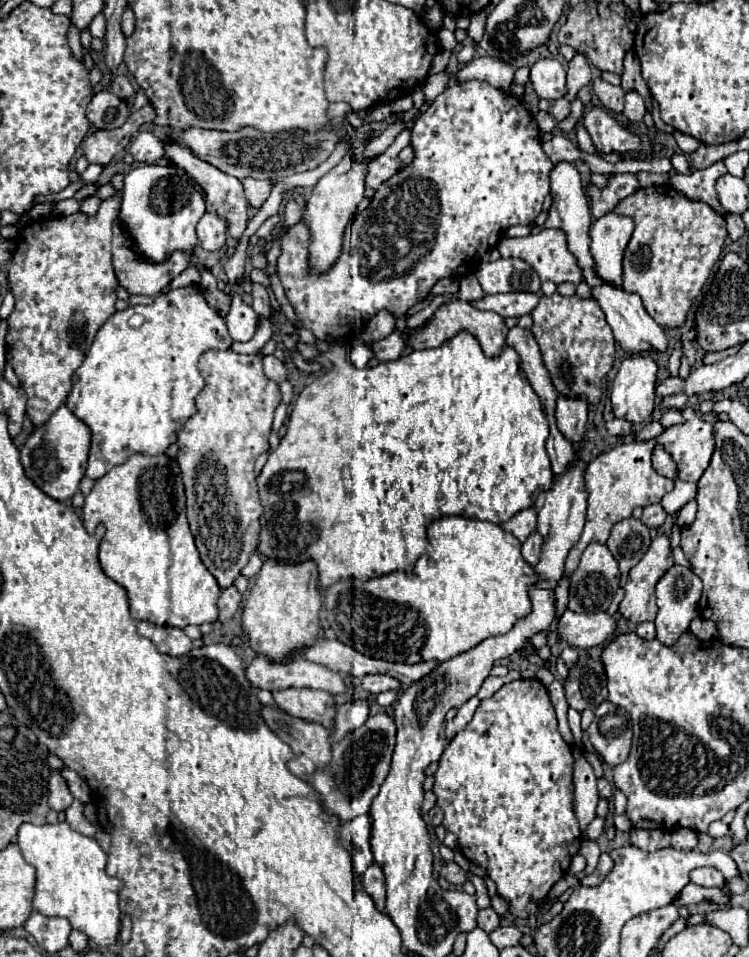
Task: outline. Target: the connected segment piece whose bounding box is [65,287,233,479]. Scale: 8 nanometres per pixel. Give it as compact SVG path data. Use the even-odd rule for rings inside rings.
M179 287L179 289L171 289L167 293L161 293L159 297L155 297L155 301L151 305L135 305L135 307L127 307L125 311L117 311L113 313L105 325L101 325L101 329L97 331L85 359L83 359L83 365L75 371L73 375L73 389L67 397L67 407L83 421L87 423L87 427L91 429L91 451L89 451L89 461L87 461L87 477L91 479L101 479L109 469L113 469L115 465L121 465L127 461L127 457L131 457L133 453L145 453L145 455L159 455L159 453L165 453L165 449L175 443L175 437L177 437L177 427L181 425L181 421L185 423L193 413L195 413L195 397L197 393L203 389L205 381L203 377L199 375L199 369L197 369L197 359L203 351L207 349L229 349L233 345L233 339L229 337L229 331L227 331L227 325L225 325L225 319L213 311L205 297L201 295L201 291L197 291L195 287Z

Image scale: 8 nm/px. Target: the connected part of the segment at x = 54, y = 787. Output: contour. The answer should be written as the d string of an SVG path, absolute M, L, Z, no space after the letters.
M51 769L49 779L49 807L53 811L65 811L73 801L73 795L69 793L69 787L65 785L65 779L57 769Z

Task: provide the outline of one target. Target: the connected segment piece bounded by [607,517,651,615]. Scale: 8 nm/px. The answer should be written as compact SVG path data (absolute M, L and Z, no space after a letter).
M633 517L623 519L611 529L611 535L607 539L607 547L619 563L621 576L619 588L607 610L609 614L613 615L618 612L619 604L624 596L623 587L627 581L627 575L641 561L641 557L649 549L649 543L651 543L649 529L639 519L633 519Z

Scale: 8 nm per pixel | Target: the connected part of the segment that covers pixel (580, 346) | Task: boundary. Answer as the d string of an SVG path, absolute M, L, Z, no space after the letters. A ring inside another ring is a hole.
M543 295L531 311L533 335L539 343L543 365L549 371L553 387L563 397L585 397L589 405L597 405L603 395L603 379L615 361L615 337L595 299Z

